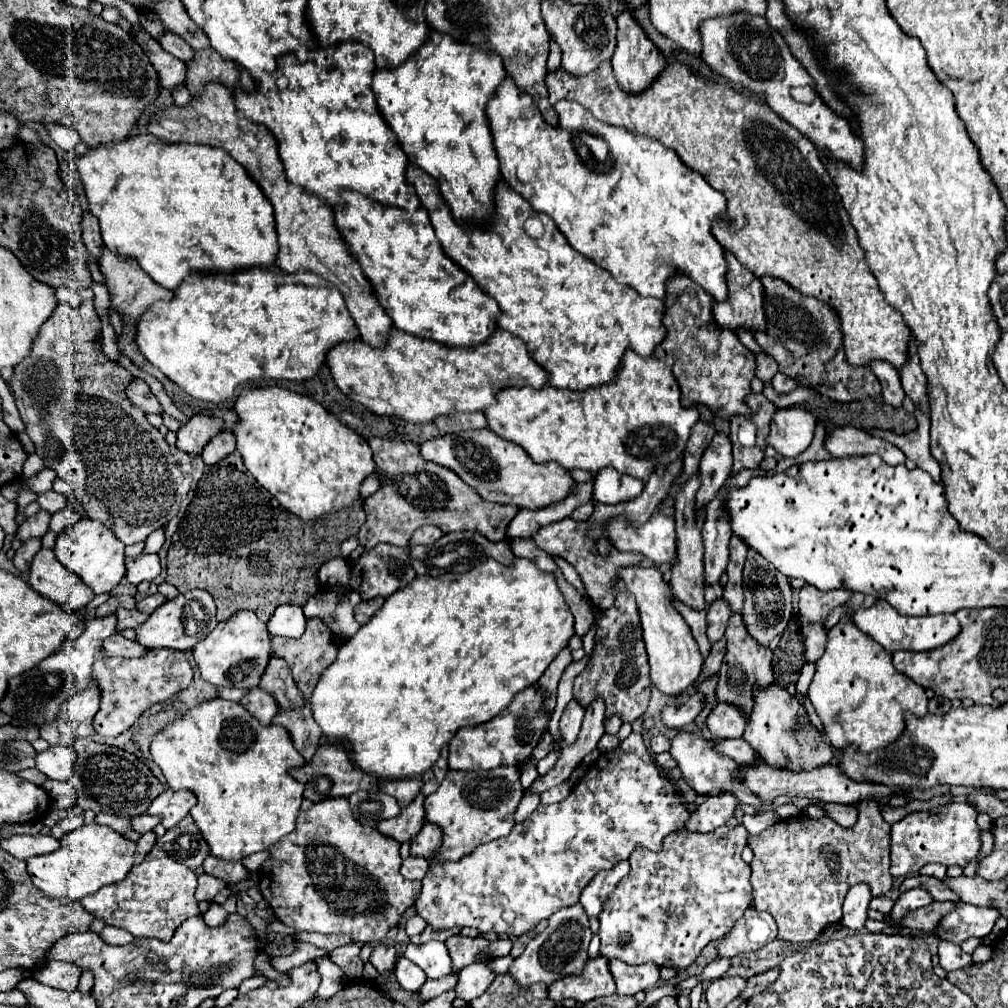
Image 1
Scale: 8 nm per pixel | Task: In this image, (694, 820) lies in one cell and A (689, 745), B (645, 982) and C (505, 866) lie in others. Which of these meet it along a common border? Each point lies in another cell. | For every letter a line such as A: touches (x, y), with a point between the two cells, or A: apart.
A: touches (726, 791)
B: apart
C: touches (687, 817)

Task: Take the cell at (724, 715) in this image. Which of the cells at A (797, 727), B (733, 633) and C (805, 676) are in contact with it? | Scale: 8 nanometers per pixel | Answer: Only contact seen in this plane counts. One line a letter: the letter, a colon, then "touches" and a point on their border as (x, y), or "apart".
A: touches (744, 729)
B: touches (734, 706)
C: apart

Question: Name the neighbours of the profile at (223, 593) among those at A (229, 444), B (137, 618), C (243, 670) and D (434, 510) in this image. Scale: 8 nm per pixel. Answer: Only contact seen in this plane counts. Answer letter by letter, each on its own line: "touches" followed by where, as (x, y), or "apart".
A: touches (222, 459)
B: apart
C: touches (248, 609)
D: touches (365, 520)

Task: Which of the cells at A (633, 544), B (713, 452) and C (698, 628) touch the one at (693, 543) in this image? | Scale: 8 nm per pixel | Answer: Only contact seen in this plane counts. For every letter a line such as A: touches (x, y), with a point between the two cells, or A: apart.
A: touches (676, 541)
B: touches (697, 491)
C: touches (687, 603)

